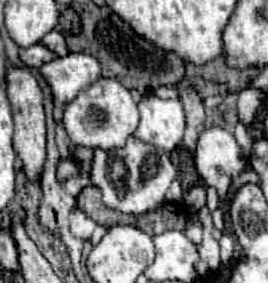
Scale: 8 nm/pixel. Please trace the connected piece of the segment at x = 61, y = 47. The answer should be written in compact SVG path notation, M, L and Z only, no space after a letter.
M57 30L49 32L49 34L41 40L41 44L45 44L45 46L47 46L49 50L53 50L57 56L67 56L67 54L69 54L63 34L61 34L61 32L57 32Z

